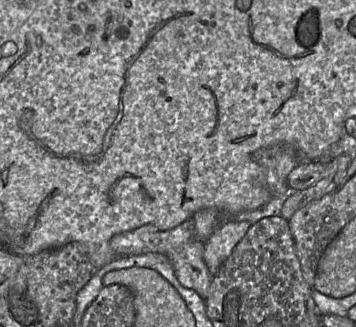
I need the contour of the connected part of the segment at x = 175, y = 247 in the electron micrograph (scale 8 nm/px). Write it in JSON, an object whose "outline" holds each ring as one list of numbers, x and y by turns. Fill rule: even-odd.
{"outline":[[188,219,171,230,162,231,156,226,147,224,132,231,114,235,110,248,117,257,139,256,149,253,165,255,171,262,179,283,187,289,194,290,204,300,213,279,203,258,204,243,195,237,193,219]]}

